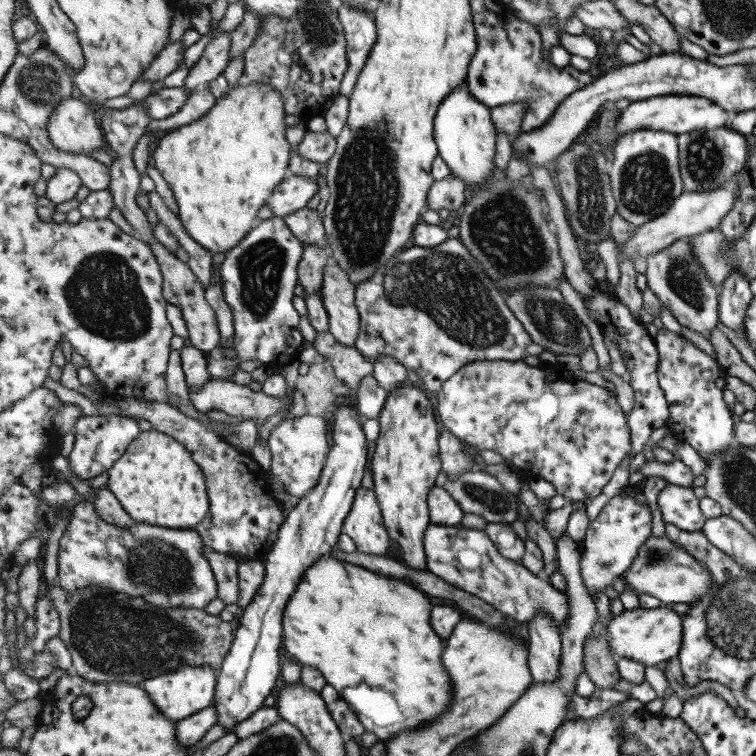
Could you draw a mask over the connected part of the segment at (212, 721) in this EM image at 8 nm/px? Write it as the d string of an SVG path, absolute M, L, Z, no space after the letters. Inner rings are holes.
M214 705L177 723L178 739L184 746L196 745L218 724L218 710Z

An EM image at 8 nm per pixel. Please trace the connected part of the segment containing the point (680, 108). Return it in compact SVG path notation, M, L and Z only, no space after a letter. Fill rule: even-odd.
M668 94L662 97L653 97L641 101L632 102L629 108L625 109L625 111L620 112L619 115L617 115L615 125L617 136L616 139L613 141L614 143L612 144L612 152L614 154L614 148L618 145L618 142L621 141L621 138L625 137L626 134L630 133L632 130L664 130L679 135L687 134L689 132L693 132L694 130L713 130L714 128L726 127L726 125L728 125L729 119L730 114L723 110L722 107L719 107L719 104L715 104L713 100L709 100L709 98L699 98L688 94Z

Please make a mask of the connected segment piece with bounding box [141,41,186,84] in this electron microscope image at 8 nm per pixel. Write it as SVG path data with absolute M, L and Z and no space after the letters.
M183 41L169 43L168 47L159 53L150 68L146 70L141 80L145 80L147 84L152 84L162 81L169 74L173 74L175 70L179 70L183 66L183 60L185 60L185 49Z

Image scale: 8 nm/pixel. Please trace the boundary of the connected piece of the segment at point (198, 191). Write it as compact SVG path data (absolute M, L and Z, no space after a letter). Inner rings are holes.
M241 77L238 88L218 98L211 112L201 119L173 129L160 140L153 151L155 167L169 184L178 206L178 215L193 239L201 246L217 252L234 249L259 220L259 210L267 204L275 190L290 175L292 146L287 138L287 113L283 95L269 83Z

